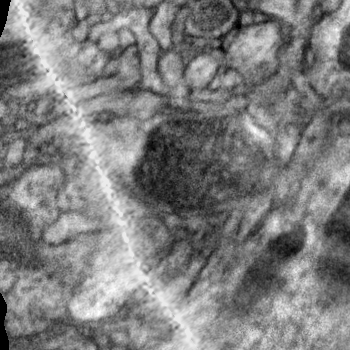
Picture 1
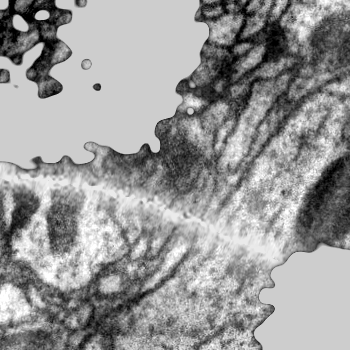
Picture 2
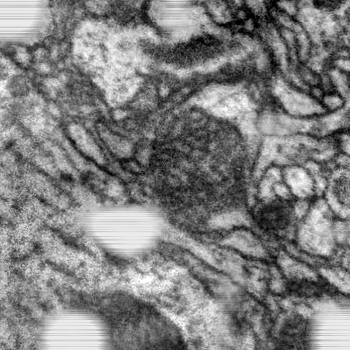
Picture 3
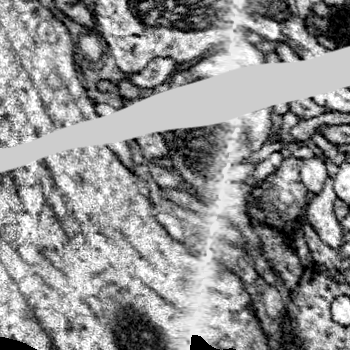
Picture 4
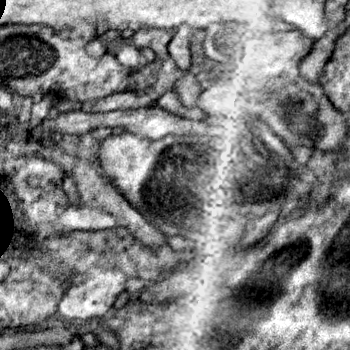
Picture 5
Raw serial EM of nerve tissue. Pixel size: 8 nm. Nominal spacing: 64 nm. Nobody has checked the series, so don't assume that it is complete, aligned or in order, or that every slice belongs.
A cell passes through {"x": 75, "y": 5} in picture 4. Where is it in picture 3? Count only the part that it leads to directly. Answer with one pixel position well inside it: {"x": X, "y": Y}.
{"x": 40, "y": 65}

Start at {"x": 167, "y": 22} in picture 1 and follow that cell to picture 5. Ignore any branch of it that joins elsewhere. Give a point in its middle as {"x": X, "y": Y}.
{"x": 178, "y": 49}

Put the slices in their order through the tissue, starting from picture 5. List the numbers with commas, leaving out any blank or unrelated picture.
5, 1, 3, 2, 4

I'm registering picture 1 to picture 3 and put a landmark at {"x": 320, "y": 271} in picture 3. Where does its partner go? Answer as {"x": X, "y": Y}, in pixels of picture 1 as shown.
{"x": 293, "y": 36}

